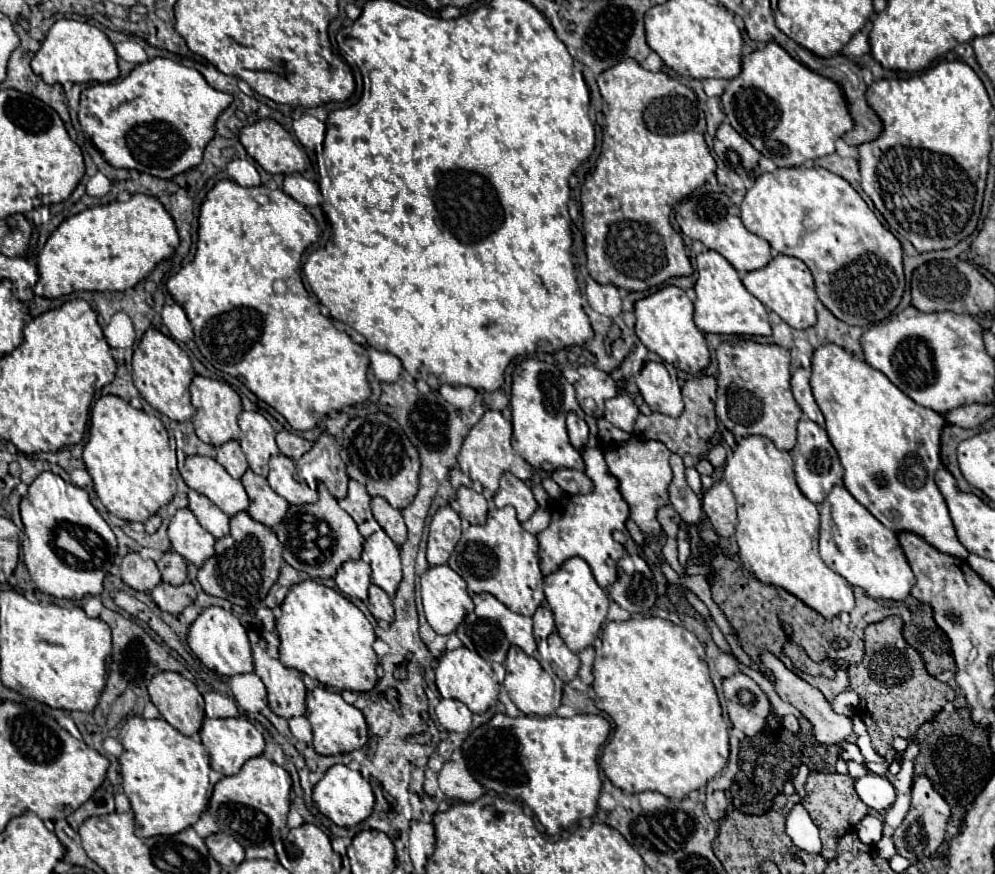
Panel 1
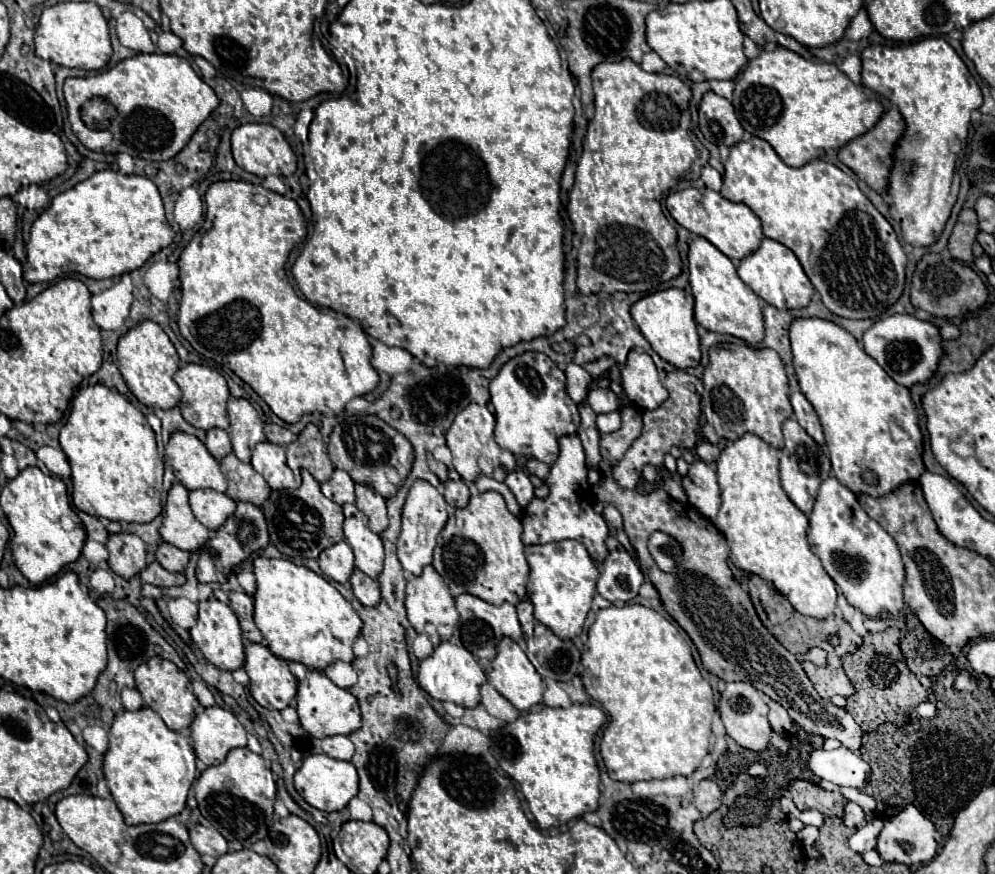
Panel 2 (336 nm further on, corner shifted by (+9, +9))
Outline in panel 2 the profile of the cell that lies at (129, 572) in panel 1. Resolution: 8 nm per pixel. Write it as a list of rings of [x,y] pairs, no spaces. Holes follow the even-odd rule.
[[[126,531],[110,535],[106,549],[110,553],[108,565],[120,577],[134,577],[146,567],[146,545],[140,537]]]

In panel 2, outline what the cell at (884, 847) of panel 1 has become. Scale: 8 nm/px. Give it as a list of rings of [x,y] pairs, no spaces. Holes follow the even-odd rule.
[[[874,817],[870,821],[866,821],[862,827],[856,829],[856,833],[850,837],[850,847],[856,851],[856,853],[864,853],[864,851],[870,851],[876,847],[876,839],[880,835],[884,827],[884,821],[880,817]]]

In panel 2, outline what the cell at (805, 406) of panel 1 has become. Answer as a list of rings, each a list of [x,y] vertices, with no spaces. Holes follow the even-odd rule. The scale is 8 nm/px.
[[[792,393],[790,395],[790,403],[794,407],[794,415],[798,419],[798,423],[806,429],[806,433],[820,445],[824,445],[824,435],[822,435],[822,425],[818,421],[818,415],[814,411],[814,407],[810,405],[810,401],[800,393]]]

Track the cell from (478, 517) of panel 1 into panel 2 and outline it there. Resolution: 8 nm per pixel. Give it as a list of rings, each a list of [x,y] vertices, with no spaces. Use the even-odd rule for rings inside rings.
[[[448,479],[444,483],[444,499],[446,499],[448,505],[452,505],[456,509],[462,509],[470,501],[470,491],[468,491],[468,487],[466,487],[464,481],[452,481],[452,479]]]

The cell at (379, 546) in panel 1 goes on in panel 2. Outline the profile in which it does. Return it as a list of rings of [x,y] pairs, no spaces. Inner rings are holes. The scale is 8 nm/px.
[[[354,515],[344,521],[344,537],[354,551],[356,567],[376,581],[384,567],[384,545],[380,535],[368,529],[362,515]]]

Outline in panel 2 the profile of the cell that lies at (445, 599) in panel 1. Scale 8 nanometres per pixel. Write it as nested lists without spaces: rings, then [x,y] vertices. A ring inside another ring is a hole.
[[[426,565],[420,577],[410,577],[410,581],[406,585],[406,601],[404,603],[406,603],[406,613],[408,613],[412,627],[418,633],[426,633],[434,645],[440,645],[442,641],[448,641],[452,637],[456,621],[458,621],[456,601],[450,595],[448,585],[444,583],[444,579],[436,573],[436,569],[432,565]]]

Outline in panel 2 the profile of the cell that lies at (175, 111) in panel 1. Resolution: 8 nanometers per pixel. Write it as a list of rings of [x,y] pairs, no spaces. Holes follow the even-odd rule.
[[[138,53],[98,75],[70,77],[64,83],[64,99],[68,105],[68,119],[70,119],[72,131],[84,147],[88,147],[90,151],[100,151],[100,153],[128,153],[132,157],[140,157],[140,159],[148,159],[148,161],[166,161],[166,159],[172,159],[176,153],[180,153],[180,149],[190,141],[192,133],[202,125],[202,121],[220,103],[216,93],[212,91],[212,87],[206,85],[196,75],[192,65],[184,57],[166,55],[166,53],[150,53],[150,55]],[[94,97],[102,97],[116,107],[116,117],[112,119],[112,125],[104,131],[88,129],[80,117],[82,105]]]

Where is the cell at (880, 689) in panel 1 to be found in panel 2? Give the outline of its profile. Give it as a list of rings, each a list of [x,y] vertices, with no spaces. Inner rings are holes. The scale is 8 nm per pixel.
[[[888,627],[880,633],[868,633],[860,649],[854,655],[844,657],[844,671],[856,689],[856,693],[846,699],[846,711],[852,713],[866,733],[876,731],[886,721],[900,727],[904,723],[902,711],[914,709],[918,703],[928,701],[928,691],[922,687],[918,677],[910,673],[898,641],[900,631],[896,627]]]

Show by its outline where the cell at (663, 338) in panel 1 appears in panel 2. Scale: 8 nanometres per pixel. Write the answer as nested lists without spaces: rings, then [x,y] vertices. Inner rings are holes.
[[[664,289],[650,293],[636,301],[630,307],[630,313],[646,337],[646,341],[652,345],[652,349],[668,363],[672,363],[678,369],[696,367],[700,363],[700,341],[696,333],[696,321],[694,321],[694,297],[686,289]]]

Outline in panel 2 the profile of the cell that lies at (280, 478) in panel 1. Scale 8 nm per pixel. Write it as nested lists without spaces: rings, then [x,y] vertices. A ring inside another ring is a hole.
[[[258,443],[252,453],[252,467],[268,481],[272,489],[296,489],[294,475],[286,465],[284,447],[274,443]]]

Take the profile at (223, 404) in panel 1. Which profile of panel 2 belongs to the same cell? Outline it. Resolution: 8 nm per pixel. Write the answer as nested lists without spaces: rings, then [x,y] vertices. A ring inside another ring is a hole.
[[[188,363],[188,365],[184,365],[176,371],[174,381],[182,389],[182,399],[180,399],[178,407],[182,411],[182,417],[190,425],[194,425],[198,429],[204,429],[204,431],[210,431],[214,427],[228,429],[230,419],[228,419],[228,413],[226,413],[226,403],[230,399],[230,391],[228,391],[226,379],[218,371],[210,367],[204,367],[204,365]]]

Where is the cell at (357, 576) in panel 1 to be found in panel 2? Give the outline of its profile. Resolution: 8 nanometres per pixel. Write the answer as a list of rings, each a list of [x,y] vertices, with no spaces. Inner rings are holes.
[[[340,541],[320,553],[318,565],[320,565],[324,577],[346,585],[350,581],[350,575],[354,573],[354,553],[352,553],[350,545]]]

